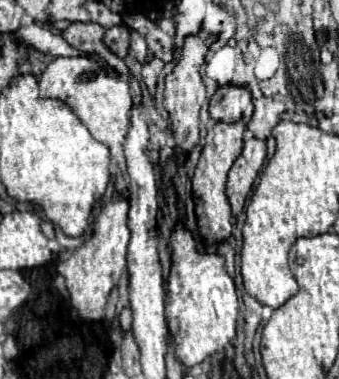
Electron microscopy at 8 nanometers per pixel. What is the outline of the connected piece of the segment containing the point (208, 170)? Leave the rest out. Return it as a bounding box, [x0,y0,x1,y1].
[193,117,247,243]

